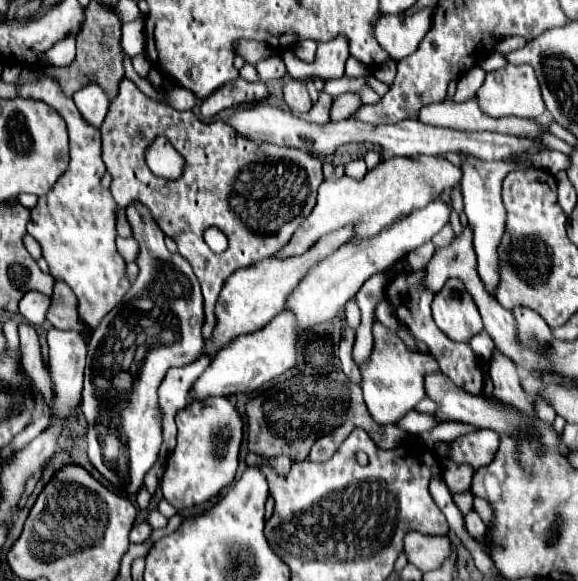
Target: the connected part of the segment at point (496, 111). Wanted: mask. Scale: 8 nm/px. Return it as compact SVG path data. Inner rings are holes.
M508 64L508 66L504 66L504 70L494 70L494 72L486 74L482 88L476 92L476 98L480 102L480 108L492 118L500 118L500 116L538 118L546 110L542 94L540 94L540 84L536 80L532 66L528 66L528 64L524 64L524 66Z

